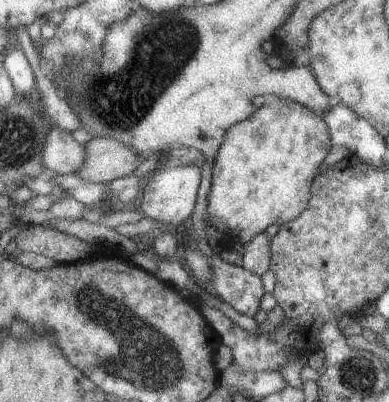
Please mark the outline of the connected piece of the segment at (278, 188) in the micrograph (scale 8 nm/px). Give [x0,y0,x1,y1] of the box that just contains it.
[207,96,332,244]

